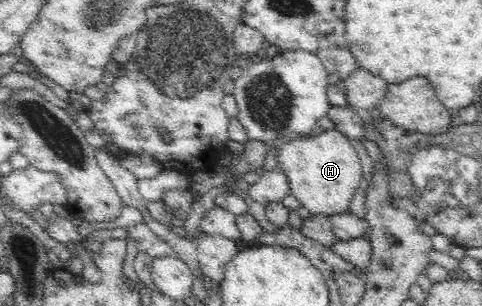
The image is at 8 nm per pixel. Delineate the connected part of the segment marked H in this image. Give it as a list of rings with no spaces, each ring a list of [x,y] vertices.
[[[331,129],[314,137],[284,143],[275,155],[276,168],[286,175],[291,195],[308,212],[327,217],[349,212],[350,201],[363,180],[360,158],[350,145],[349,137]]]

